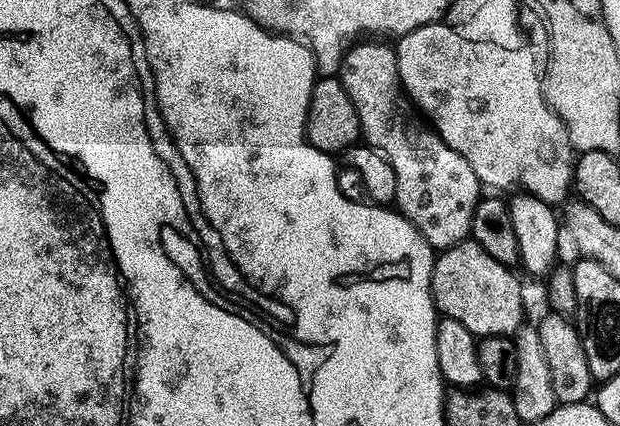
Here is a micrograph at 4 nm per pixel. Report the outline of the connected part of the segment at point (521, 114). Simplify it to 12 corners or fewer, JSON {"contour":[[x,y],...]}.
{"contour":[[400,34],[408,100],[482,186],[554,207],[575,150],[531,59]]}

